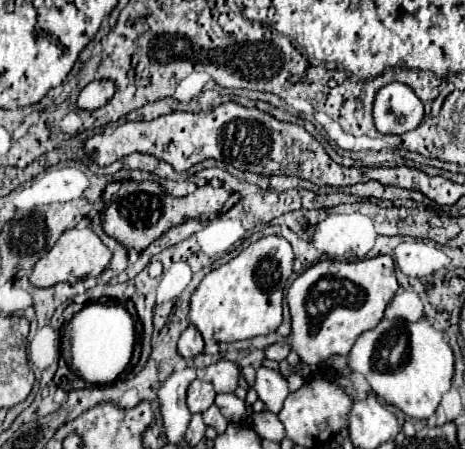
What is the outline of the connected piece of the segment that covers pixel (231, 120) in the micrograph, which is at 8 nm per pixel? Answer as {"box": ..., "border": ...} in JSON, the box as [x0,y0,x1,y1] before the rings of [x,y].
{"box":[83,102,411,190],"border":[[[235,102],[221,104],[211,112],[171,112],[157,120],[145,122],[125,122],[111,132],[101,132],[83,142],[85,154],[97,166],[109,166],[133,152],[151,154],[157,160],[171,164],[177,172],[191,168],[207,158],[231,164],[237,170],[253,174],[287,174],[309,180],[317,186],[351,186],[357,182],[379,180],[381,184],[391,184],[411,190],[411,168],[345,168],[335,164],[325,148],[297,124],[281,122],[267,112],[257,108],[245,108]]]}

